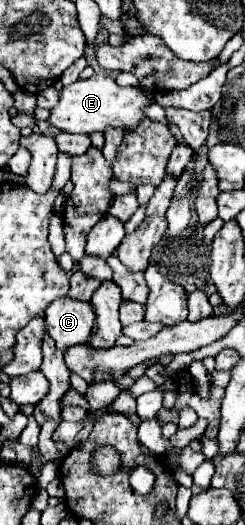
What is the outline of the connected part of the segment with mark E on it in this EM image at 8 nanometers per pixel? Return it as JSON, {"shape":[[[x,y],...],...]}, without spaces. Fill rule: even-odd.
{"shape":[[[94,74],[88,80],[78,80],[60,90],[58,104],[54,108],[50,108],[48,124],[58,128],[60,132],[70,132],[70,134],[104,132],[106,126],[132,130],[146,118],[144,106],[148,106],[152,102],[154,100],[144,96],[144,92],[140,88],[130,88],[130,86],[122,88],[110,76]]]}

